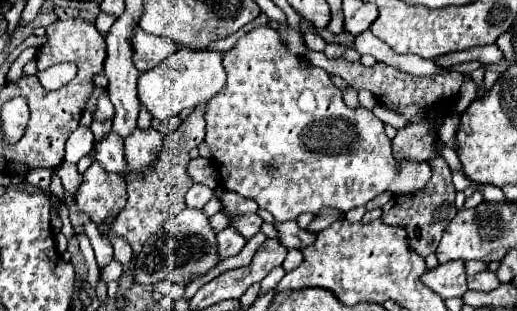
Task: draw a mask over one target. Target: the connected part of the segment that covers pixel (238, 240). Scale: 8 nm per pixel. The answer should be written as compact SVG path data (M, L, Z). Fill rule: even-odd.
M226 227L224 231L216 233L216 243L218 243L218 259L228 259L242 251L242 247L246 245L246 239L242 235L236 235L232 227Z

